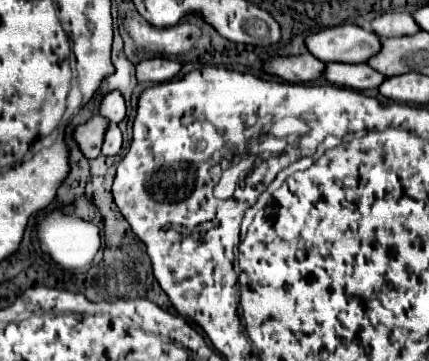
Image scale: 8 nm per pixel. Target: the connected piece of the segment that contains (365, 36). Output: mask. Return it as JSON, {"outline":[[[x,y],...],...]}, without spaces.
{"outline":[[[338,25],[308,35],[306,47],[324,63],[366,63],[380,51],[380,39],[362,27]]]}

